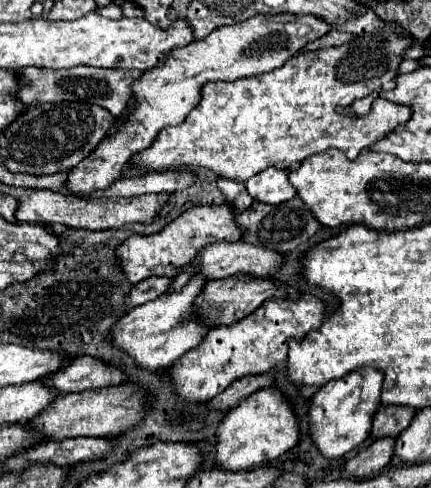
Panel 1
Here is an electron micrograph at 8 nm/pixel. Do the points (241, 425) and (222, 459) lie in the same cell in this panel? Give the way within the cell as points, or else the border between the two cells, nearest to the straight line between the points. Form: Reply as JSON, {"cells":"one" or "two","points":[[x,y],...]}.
{"cells":"one","points":[[226,429]]}

